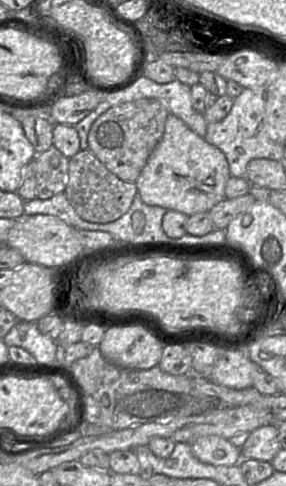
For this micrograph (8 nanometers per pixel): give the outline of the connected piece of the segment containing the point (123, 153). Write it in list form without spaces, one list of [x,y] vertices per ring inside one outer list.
[[[141,98],[111,107],[91,126],[88,133],[88,149],[119,179],[136,182],[164,134],[168,115],[166,107],[155,98]]]

